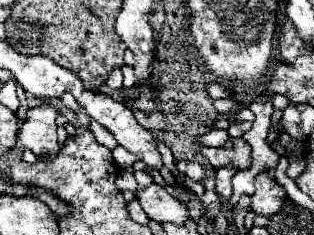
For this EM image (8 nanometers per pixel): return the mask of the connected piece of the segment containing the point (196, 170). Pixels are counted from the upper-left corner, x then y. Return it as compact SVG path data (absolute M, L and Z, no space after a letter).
M177 159L175 165L177 165L179 173L183 173L183 175L195 179L195 181L201 181L201 179L205 177L205 171L203 171L201 163L197 163L197 161L191 161L191 159Z

